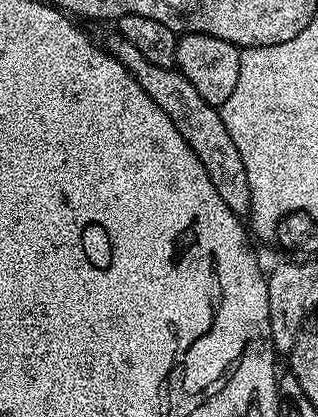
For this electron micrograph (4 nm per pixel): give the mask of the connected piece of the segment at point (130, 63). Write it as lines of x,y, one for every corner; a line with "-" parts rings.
111,31
105,42
105,48
112,57
117,58
123,66
131,73
132,82
140,85
145,92
169,115
173,127
189,143
189,147
201,159
205,171
209,175
209,183
221,195
221,203
229,207
235,216
243,219
251,212
251,196
249,195
249,183
245,175
245,163
241,163
241,151
237,151
237,143
233,143
233,138
229,136
229,131
223,122
222,112
216,106
205,103
201,95
197,95
197,87
185,79
185,75
179,72
178,68
157,67
157,63
149,63
129,39
125,39
118,31

